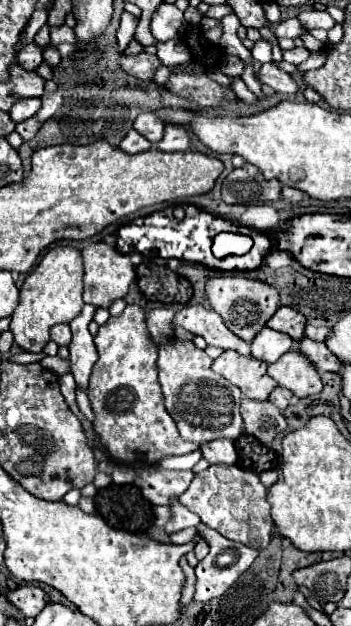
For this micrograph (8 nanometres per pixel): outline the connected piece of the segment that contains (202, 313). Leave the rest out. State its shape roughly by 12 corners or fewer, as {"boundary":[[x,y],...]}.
{"boundary":[[183,306],[181,326],[209,346],[251,356],[249,344],[235,336],[221,316],[205,306]]}

